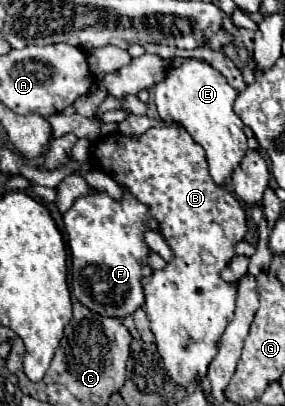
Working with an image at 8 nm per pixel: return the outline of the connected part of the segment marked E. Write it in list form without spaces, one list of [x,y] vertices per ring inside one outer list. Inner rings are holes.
[[[171,57],[165,77],[155,83],[153,99],[163,121],[179,121],[187,133],[205,149],[209,161],[209,173],[217,185],[223,185],[233,169],[243,159],[247,147],[247,137],[243,133],[243,121],[233,111],[237,91],[227,83],[227,79],[209,63],[199,59]]]

